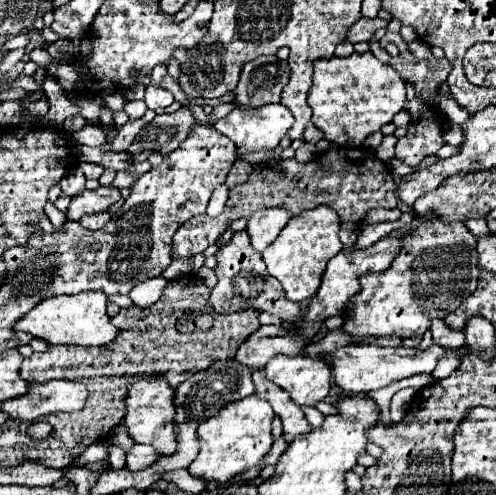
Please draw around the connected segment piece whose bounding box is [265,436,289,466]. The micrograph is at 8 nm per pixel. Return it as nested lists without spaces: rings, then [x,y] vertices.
[[[279,436],[275,442],[273,442],[273,448],[271,448],[271,454],[267,456],[267,462],[265,462],[265,466],[267,464],[275,464],[277,460],[279,460],[279,456],[283,454],[283,450],[287,450],[287,440],[285,440],[285,436]]]

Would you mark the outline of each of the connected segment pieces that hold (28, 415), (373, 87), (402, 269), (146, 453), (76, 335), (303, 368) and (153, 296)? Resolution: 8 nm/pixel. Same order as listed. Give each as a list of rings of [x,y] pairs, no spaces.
[[[49,380],[43,384],[31,382],[29,394],[13,398],[1,406],[11,418],[35,420],[51,412],[75,412],[83,410],[87,394],[75,380]]]
[[[371,52],[317,60],[313,70],[313,86],[307,102],[313,108],[313,124],[329,142],[337,142],[341,146],[361,146],[371,132],[389,124],[405,106],[405,82],[399,72],[389,64],[381,64]]]
[[[419,220],[413,230],[407,230],[401,240],[401,250],[393,258],[391,266],[383,272],[369,272],[359,276],[361,290],[351,298],[343,310],[345,324],[341,330],[353,338],[381,338],[381,336],[399,336],[411,338],[421,336],[435,318],[445,318],[455,312],[463,298],[475,292],[479,266],[475,254],[475,236],[467,230],[463,222],[439,222],[439,220]]]
[[[137,444],[135,450],[127,452],[127,468],[129,470],[151,468],[157,460],[159,460],[159,452],[147,444]]]
[[[79,292],[73,296],[53,296],[43,300],[35,310],[15,324],[15,332],[27,332],[43,338],[49,344],[77,344],[77,346],[103,346],[115,340],[119,330],[111,324],[107,314],[107,296],[103,292]]]
[[[277,354],[267,362],[265,372],[267,372],[267,378],[271,382],[275,382],[277,386],[281,386],[283,390],[287,390],[289,396],[293,398],[293,402],[299,406],[315,406],[331,390],[331,370],[323,360],[315,360],[315,358],[307,358],[307,356]]]
[[[163,276],[147,278],[145,282],[139,282],[139,284],[129,292],[129,296],[131,296],[131,300],[133,300],[137,306],[151,306],[151,304],[155,304],[155,302],[161,298],[161,294],[163,294],[163,290],[167,288],[169,282],[171,282],[171,280],[167,280],[167,278],[163,278]]]

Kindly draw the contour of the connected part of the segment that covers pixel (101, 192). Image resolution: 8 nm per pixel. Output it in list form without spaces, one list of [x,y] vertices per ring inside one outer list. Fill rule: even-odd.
[[[97,188],[97,190],[83,190],[81,194],[71,198],[71,204],[65,212],[67,220],[81,220],[83,214],[95,214],[107,210],[111,204],[115,204],[121,198],[117,188]]]

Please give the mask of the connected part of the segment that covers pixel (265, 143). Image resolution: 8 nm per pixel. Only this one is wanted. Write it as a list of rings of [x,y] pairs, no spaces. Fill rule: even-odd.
[[[265,104],[259,108],[249,108],[249,106],[239,106],[235,108],[229,116],[221,118],[215,122],[215,130],[225,134],[239,146],[241,150],[273,150],[279,146],[279,140],[285,136],[289,126],[293,124],[293,114],[287,106],[283,104]]]

